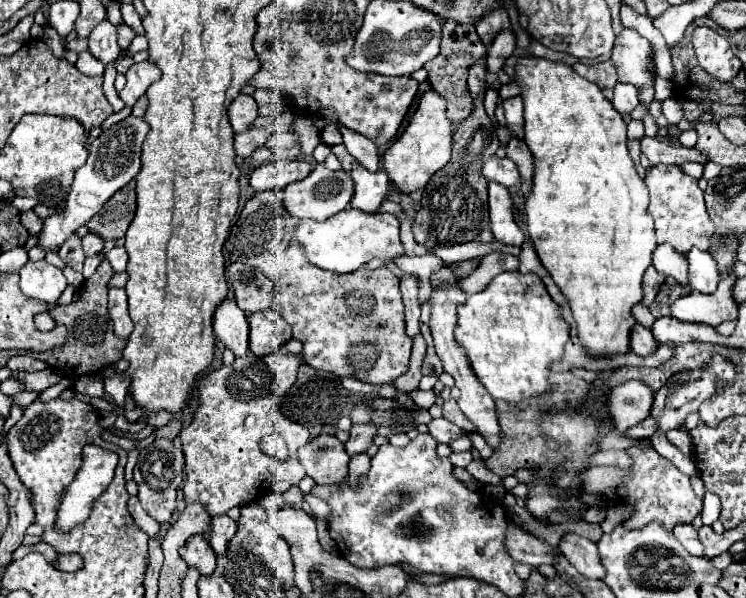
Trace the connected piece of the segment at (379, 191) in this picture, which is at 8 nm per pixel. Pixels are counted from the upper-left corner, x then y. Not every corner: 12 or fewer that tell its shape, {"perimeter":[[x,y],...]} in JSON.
{"perimeter":[[351,170],[351,208],[379,212],[391,182],[385,170]]}

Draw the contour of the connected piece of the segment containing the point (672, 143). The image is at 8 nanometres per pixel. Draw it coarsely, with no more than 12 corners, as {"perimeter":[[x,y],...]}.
{"perimeter":[[643,138],[641,152],[653,166],[707,162],[677,138]]}

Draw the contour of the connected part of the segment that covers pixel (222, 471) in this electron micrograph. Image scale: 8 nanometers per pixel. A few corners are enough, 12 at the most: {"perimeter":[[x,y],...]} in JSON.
{"perimeter":[[301,356],[235,358],[199,380],[179,438],[187,504],[211,516],[305,476],[259,448]]}

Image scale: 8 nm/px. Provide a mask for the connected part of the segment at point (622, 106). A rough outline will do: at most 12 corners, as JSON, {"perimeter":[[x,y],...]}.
{"perimeter":[[617,84],[613,108],[631,114],[639,104],[639,90]]}

